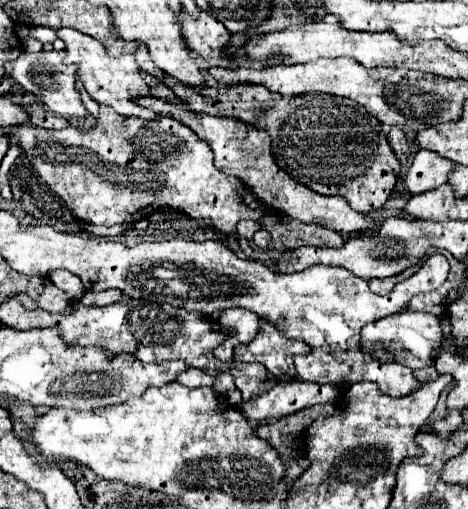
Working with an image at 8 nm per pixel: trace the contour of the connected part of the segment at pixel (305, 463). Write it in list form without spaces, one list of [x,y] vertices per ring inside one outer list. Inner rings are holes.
[[[319,404],[319,406],[303,408],[303,410],[299,410],[299,414],[283,416],[275,424],[257,428],[259,438],[265,438],[267,442],[271,442],[273,448],[283,456],[283,462],[287,466],[285,474],[289,480],[309,468],[309,460],[303,452],[301,452],[301,464],[299,464],[299,450],[301,450],[299,446],[301,446],[301,438],[303,438],[301,434],[307,432],[307,428],[311,426],[311,422],[317,416],[331,416],[333,410],[335,410],[333,404]]]

